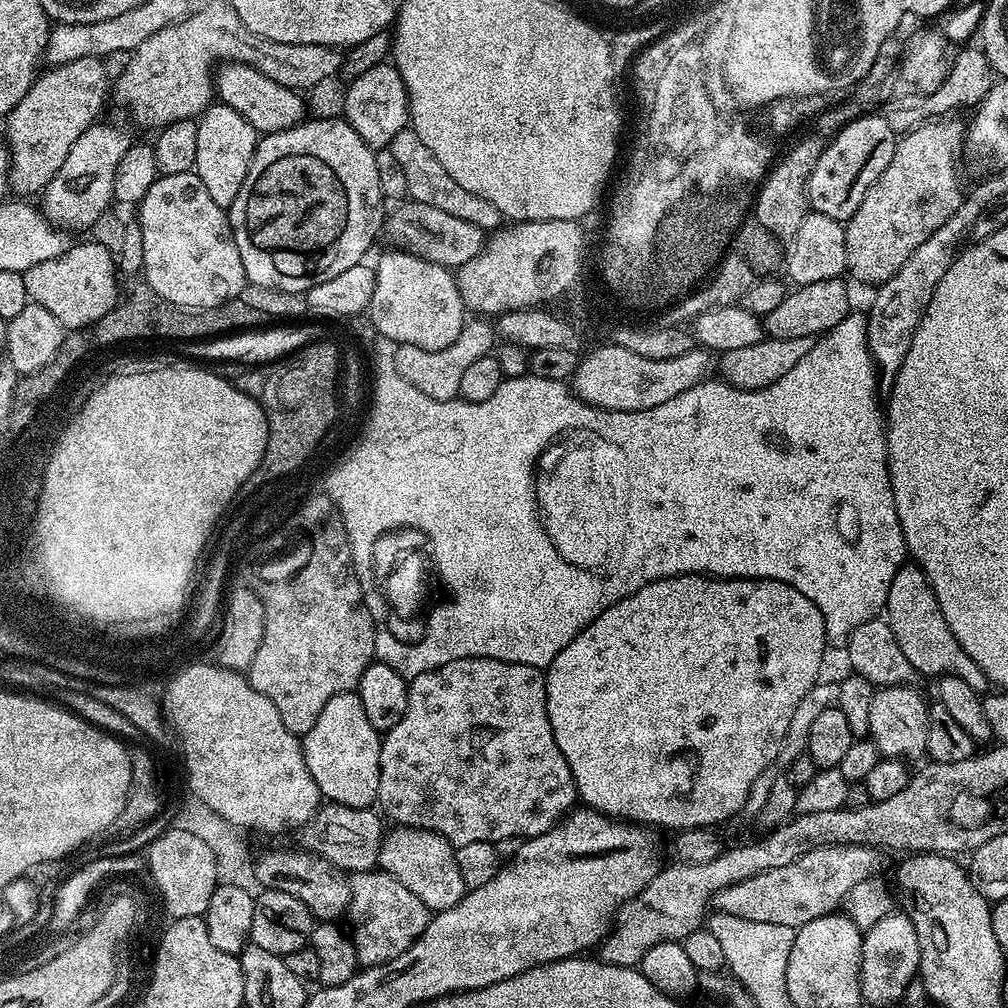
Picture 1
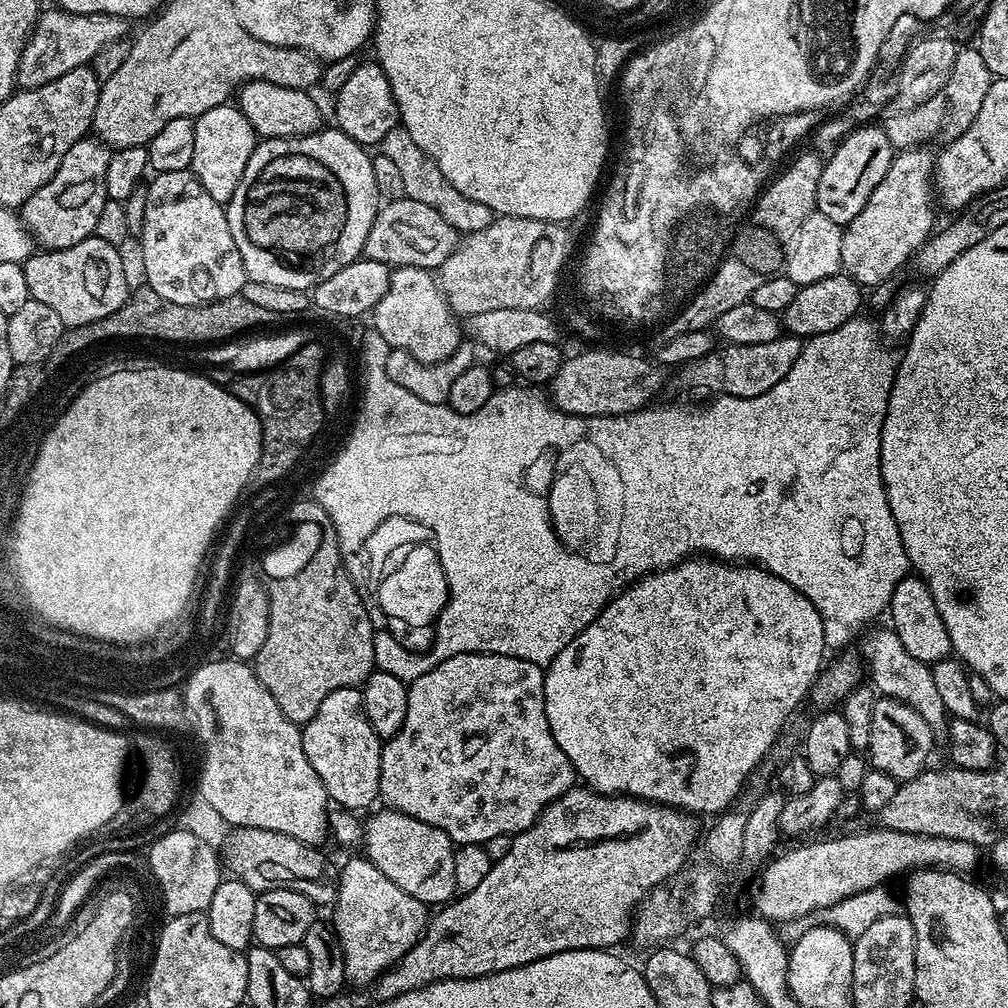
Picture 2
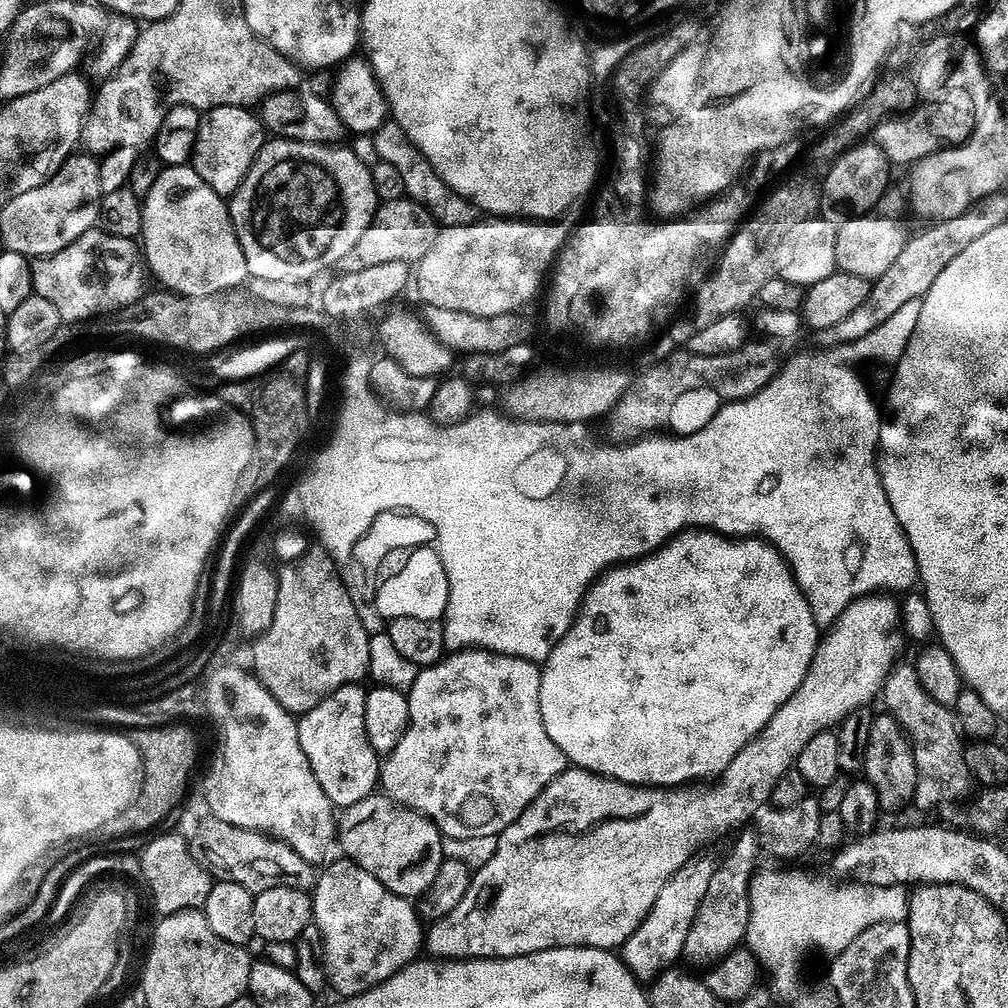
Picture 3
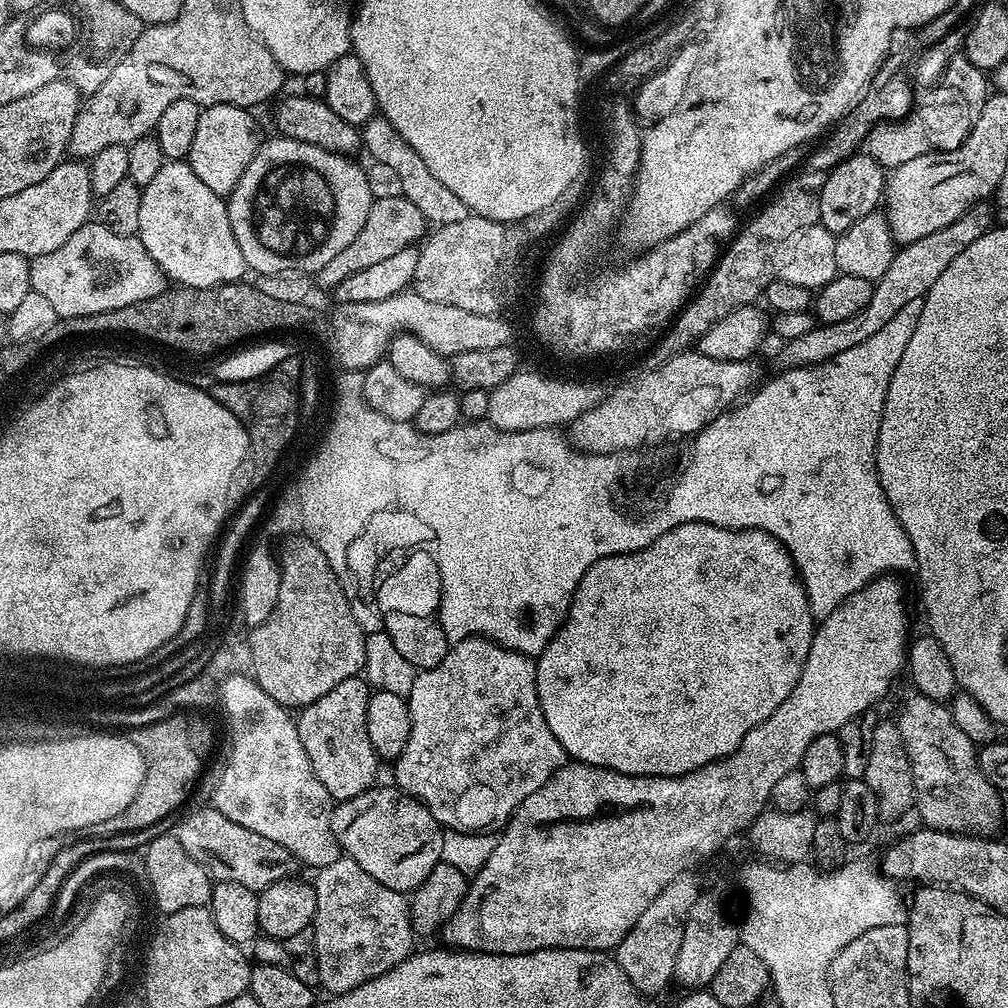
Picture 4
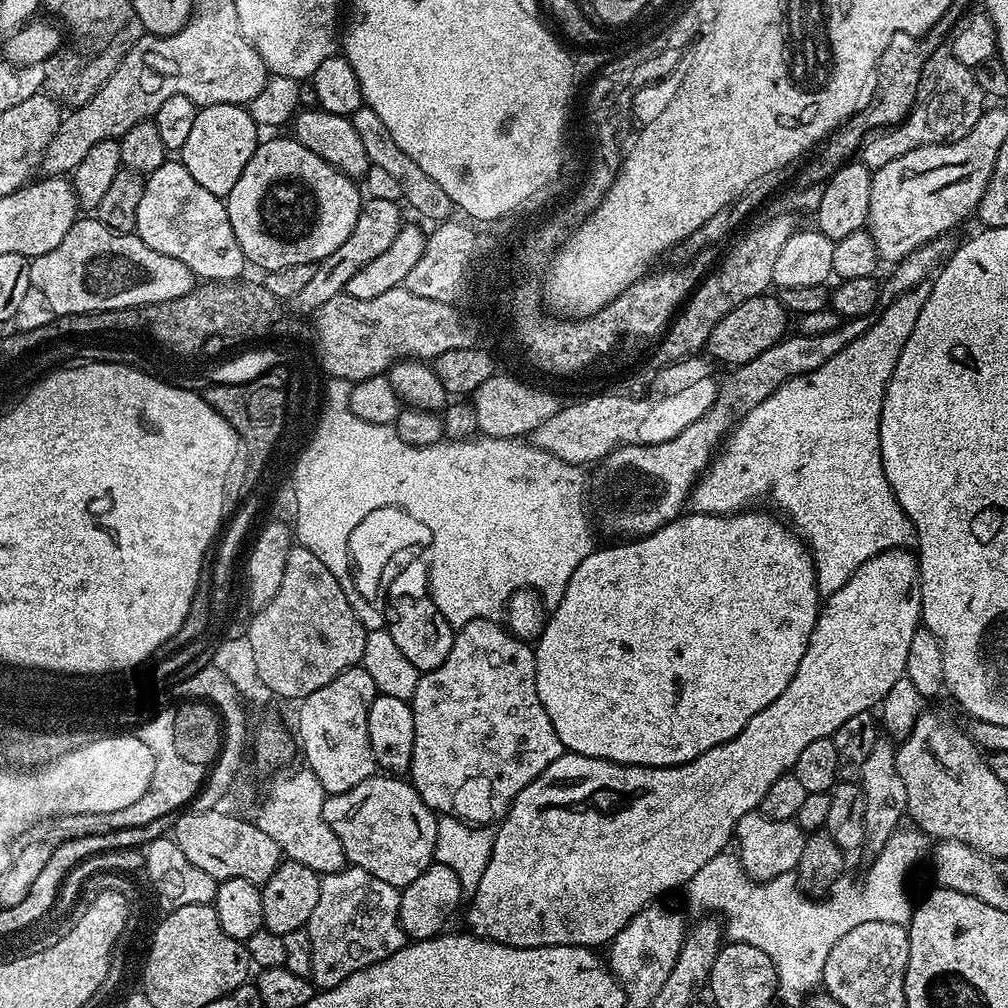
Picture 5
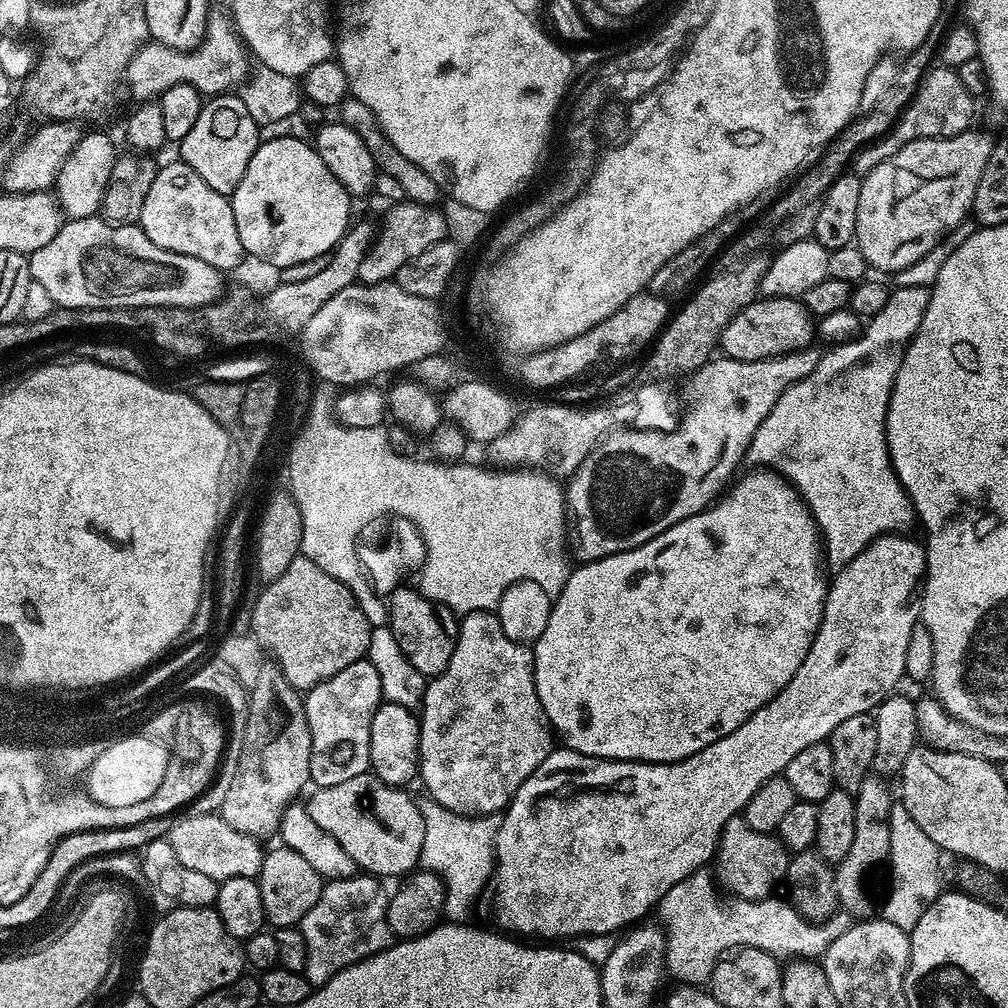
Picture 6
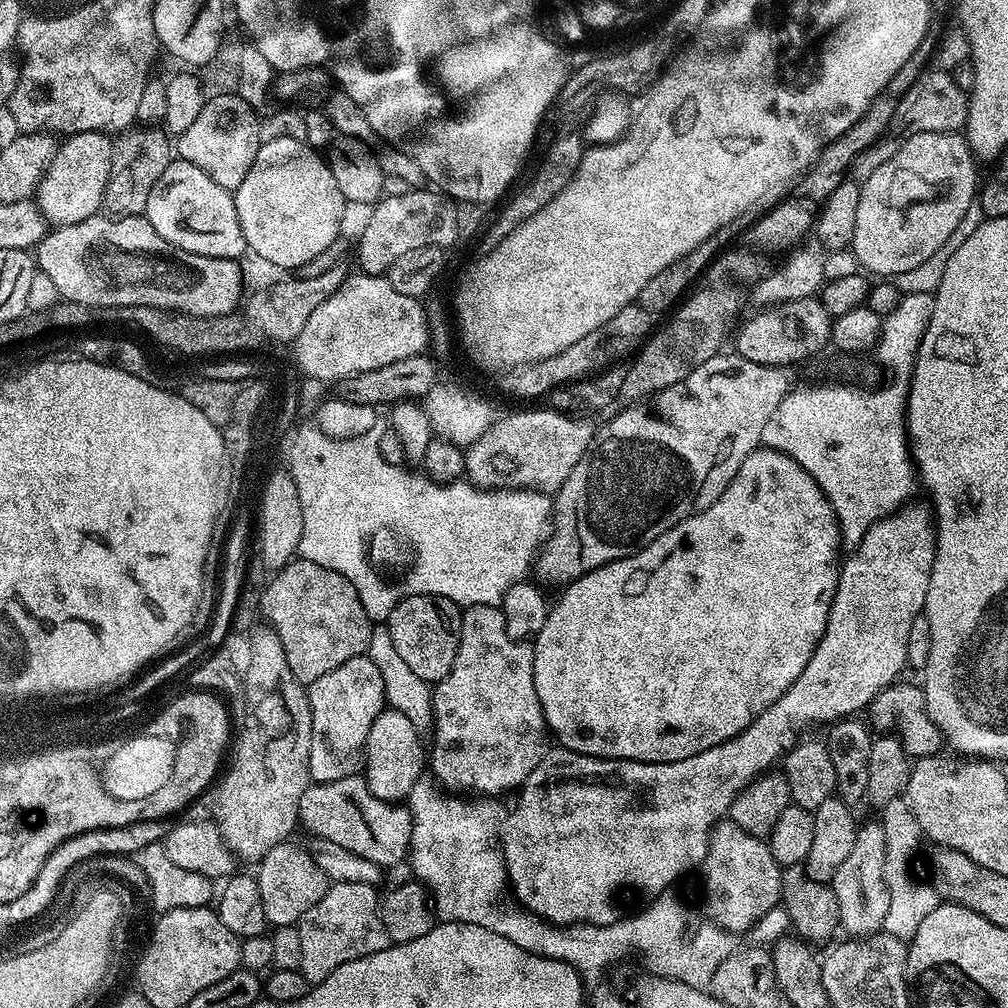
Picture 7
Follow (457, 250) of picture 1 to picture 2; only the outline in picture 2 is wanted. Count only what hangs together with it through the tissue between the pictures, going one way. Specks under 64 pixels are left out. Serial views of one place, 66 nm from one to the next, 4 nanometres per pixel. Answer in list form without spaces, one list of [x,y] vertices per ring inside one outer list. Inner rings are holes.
[[[403,198],[389,200],[376,213],[374,226],[366,234],[362,253],[363,259],[382,262],[396,268],[426,268],[439,270],[442,262],[450,258],[458,243],[458,233],[438,210],[425,206],[422,202]]]

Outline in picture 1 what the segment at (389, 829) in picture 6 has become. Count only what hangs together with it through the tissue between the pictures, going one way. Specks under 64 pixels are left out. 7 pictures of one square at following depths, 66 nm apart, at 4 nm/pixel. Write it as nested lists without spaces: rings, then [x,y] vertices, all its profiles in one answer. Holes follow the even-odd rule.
[[[401,826],[392,829],[380,845],[379,865],[383,871],[389,872],[397,884],[406,886],[410,894],[418,894],[429,913],[450,910],[450,906],[459,902],[466,891],[463,872],[458,868],[456,848],[445,837],[428,829]]]

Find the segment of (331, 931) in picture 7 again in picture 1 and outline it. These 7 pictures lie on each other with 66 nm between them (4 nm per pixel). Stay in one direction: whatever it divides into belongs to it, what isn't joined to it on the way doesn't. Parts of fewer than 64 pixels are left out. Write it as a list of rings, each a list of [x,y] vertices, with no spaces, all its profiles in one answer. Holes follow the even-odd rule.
[[[383,870],[353,872],[350,879],[352,897],[346,916],[352,919],[350,935],[356,943],[361,965],[385,964],[398,958],[398,954],[410,950],[412,943],[426,930],[430,919],[428,907],[422,898],[418,898],[418,894],[410,894],[406,886],[397,884],[396,879]]]

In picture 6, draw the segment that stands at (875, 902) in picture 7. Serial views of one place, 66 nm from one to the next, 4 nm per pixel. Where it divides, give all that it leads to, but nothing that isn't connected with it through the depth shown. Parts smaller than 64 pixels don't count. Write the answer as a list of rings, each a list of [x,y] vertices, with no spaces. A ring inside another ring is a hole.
[[[870,774],[854,795],[856,798],[856,822],[854,826],[854,842],[843,860],[835,865],[836,893],[840,895],[841,905],[852,912],[857,912],[857,917],[868,918],[872,912],[872,883],[876,880],[876,871],[888,864],[890,854],[890,834],[892,823],[888,821],[892,813],[894,797],[888,789],[885,777],[880,774]]]

